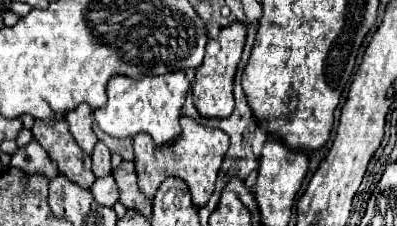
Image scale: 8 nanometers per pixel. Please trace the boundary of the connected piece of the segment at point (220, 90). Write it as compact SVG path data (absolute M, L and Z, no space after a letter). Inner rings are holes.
M242 22L224 26L216 38L208 40L204 64L196 70L196 78L192 82L192 100L194 100L194 106L200 116L228 118L232 114L232 108L234 108L232 86L234 86L236 66L238 66L242 50L244 50L244 40L246 40L246 24L242 24Z

